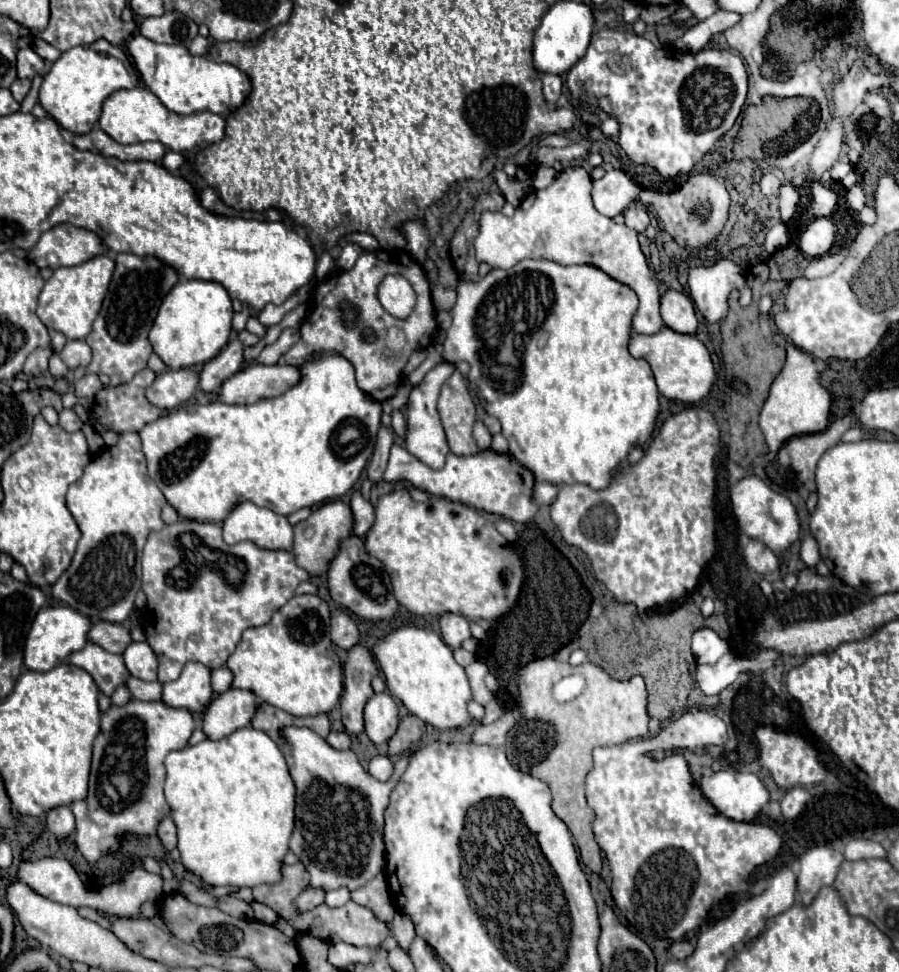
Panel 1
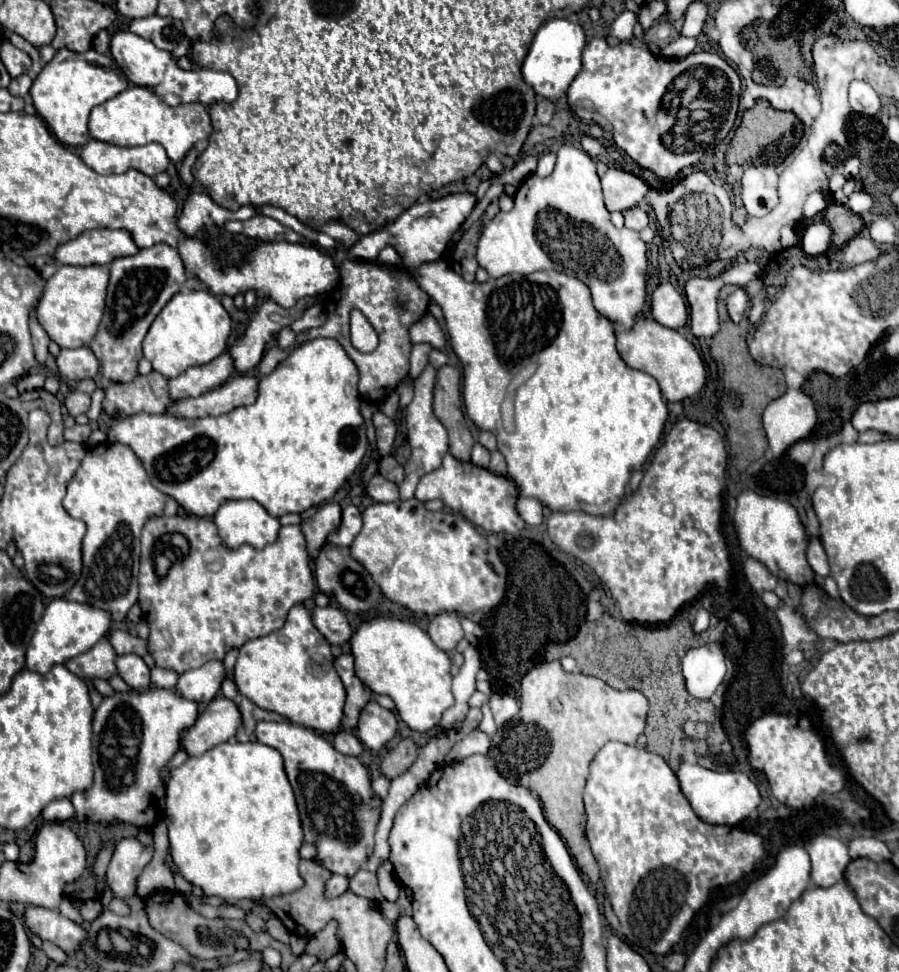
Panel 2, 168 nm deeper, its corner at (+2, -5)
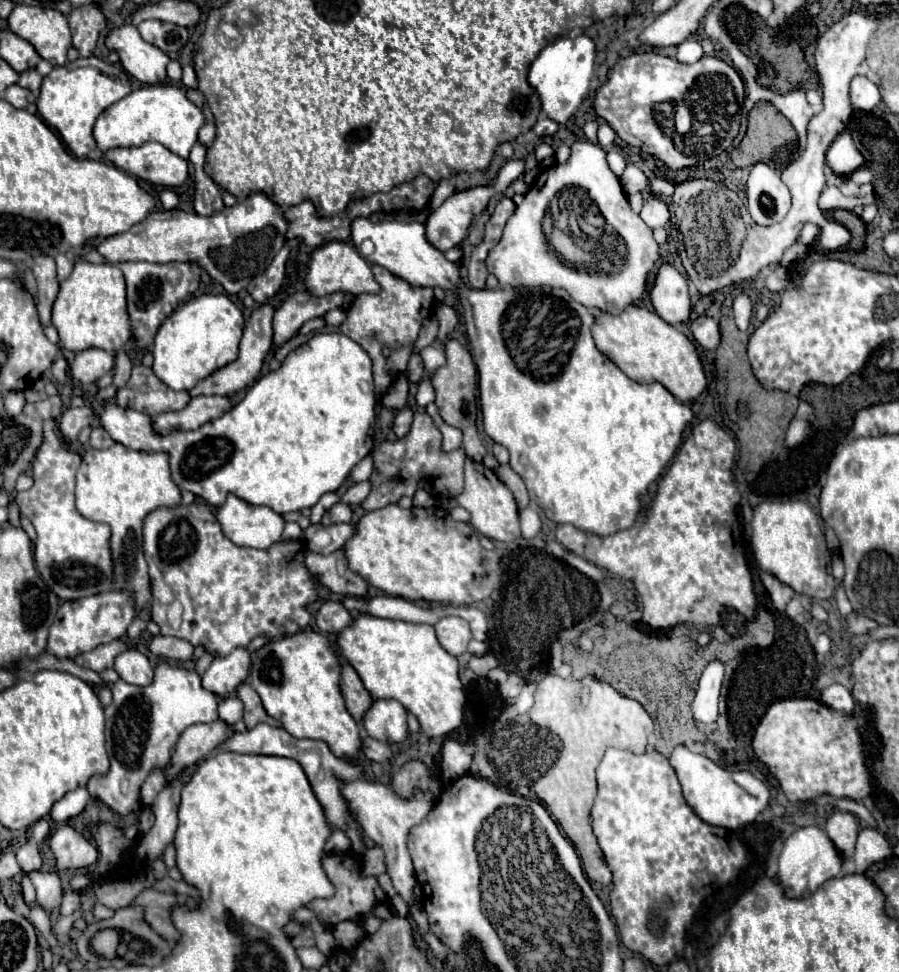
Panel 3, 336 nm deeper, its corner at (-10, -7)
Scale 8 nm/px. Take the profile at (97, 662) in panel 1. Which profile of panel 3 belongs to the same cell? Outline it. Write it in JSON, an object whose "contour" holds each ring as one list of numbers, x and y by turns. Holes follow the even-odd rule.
{"contour":[[114,640,114,642,108,642,108,644,100,644,100,646,96,646,90,652,82,652,80,656,74,658,74,662,78,666,90,668,94,672,102,672,106,668,112,668,114,658,118,654,122,654,124,650,126,650,126,644,122,640]]}

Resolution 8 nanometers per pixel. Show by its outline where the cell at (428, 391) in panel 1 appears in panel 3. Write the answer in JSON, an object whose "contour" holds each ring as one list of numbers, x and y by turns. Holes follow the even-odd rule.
{"contour":[[428,404,428,406,426,406,426,412,432,416,434,424,440,428,440,432,442,432,442,436,444,436,444,440,442,440,444,452,458,450,458,448,462,446,462,432,460,432,458,428,454,428,454,426,448,426,448,424,440,418,436,404]]}

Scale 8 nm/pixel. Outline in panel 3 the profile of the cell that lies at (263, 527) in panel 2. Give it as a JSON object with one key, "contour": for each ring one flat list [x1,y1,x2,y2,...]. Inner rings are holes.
{"contour":[[228,496,216,510,216,518,228,536,238,546,270,548,280,540,284,518,266,506,252,506,238,496]]}

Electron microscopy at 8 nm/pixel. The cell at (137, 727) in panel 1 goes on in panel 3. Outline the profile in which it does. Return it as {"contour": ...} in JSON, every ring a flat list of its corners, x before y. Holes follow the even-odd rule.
{"contour":[[160,660,154,666,154,682,150,686,138,688,138,686,122,684,122,680,118,680,112,686,112,702,104,708,106,710,106,750,110,756,110,770,104,776,92,776,92,780,88,780,88,790,94,798,100,798,106,806,110,806,114,812,122,816,138,810,140,788,146,776,150,774,152,768,156,766,166,768,170,764,172,750,182,730,186,730,192,724,218,718,218,698,216,694,208,692,200,680,202,680,200,674,196,674,194,670,188,670,180,664,170,664,166,660]]}

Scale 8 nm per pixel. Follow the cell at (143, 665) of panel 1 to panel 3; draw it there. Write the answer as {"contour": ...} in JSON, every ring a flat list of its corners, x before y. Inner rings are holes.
{"contour":[[134,648,122,652,120,656,116,656,114,670,128,684,136,684,136,686,152,684,152,676,154,676,152,664,142,652,138,652]]}

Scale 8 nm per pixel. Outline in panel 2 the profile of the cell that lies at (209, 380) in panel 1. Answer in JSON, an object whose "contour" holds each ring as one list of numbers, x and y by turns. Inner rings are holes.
{"contour":[[302,298,292,308,286,310,272,300,266,300,256,310,254,318,248,322,244,334,236,338,228,348,234,370,240,374,252,370,260,362,264,354,264,346,272,338,272,334,280,332,284,326,290,326,312,304,314,304,314,298]]}

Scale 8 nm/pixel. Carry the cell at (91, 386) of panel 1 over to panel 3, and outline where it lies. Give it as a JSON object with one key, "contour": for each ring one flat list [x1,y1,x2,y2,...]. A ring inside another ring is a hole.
{"contour":[[82,406,82,408,68,408,60,420,58,420,58,428,60,428,60,434,62,438,68,442,68,444,76,444,78,442,78,434,84,426,90,426,92,418,96,418,94,410,88,408,88,406]]}

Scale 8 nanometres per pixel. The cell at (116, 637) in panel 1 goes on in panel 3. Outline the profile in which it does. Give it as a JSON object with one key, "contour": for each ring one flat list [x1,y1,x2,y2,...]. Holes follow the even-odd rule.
{"contour":[[156,636,150,642,150,652,156,658,168,658,168,660,178,660,178,662,188,662,192,658,194,646,188,640,182,640,182,638]]}

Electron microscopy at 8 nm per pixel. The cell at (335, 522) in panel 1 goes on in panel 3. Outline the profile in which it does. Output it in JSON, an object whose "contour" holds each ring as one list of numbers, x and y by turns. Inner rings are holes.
{"contour":[[336,502,324,516,322,516,322,524,330,526,330,524,338,524,338,522,350,522,352,520,352,510,348,504]]}

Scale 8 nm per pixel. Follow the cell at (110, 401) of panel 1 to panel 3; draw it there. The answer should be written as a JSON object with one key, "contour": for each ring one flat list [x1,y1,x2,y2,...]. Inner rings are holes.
{"contour":[[136,362,132,368,132,376,126,386,134,388,122,388,116,394,116,402,124,408,134,408,140,412,146,412,150,416,156,416,160,412,170,410,182,410,190,402,188,392,174,392,164,382,160,382,152,368]]}

